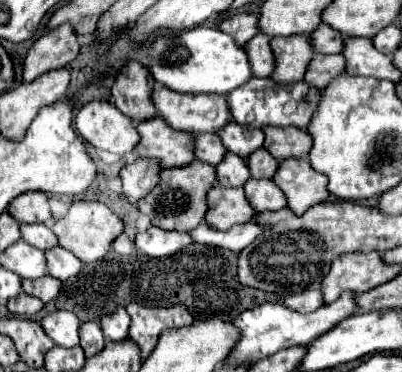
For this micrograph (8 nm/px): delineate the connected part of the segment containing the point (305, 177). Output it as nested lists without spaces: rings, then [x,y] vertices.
[[[289,158],[281,162],[281,168],[277,170],[277,176],[273,178],[275,184],[281,186],[281,190],[287,196],[287,206],[289,210],[301,214],[305,212],[309,206],[325,202],[329,198],[329,190],[327,190],[327,176],[313,170],[309,164],[309,158]]]

